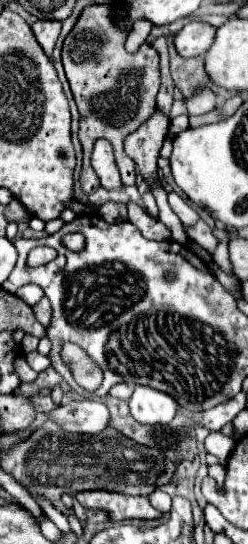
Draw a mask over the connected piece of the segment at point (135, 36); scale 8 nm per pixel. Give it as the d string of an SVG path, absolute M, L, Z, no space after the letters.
M136 20L134 22L136 26L134 26L134 30L128 34L128 40L126 40L126 50L130 50L130 52L136 52L138 48L140 48L140 44L148 38L148 34L150 34L150 20Z

